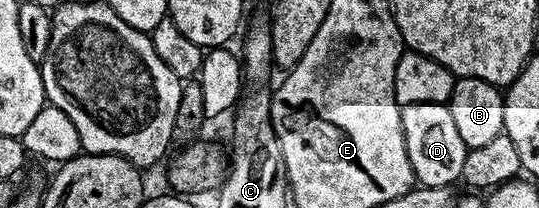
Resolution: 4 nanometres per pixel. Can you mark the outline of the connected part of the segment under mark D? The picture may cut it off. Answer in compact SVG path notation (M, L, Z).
M406 104L401 110L401 126L407 158L411 158L413 178L418 185L447 188L461 180L467 149L463 138L459 138L459 129L455 127L455 118L451 118L448 104Z

